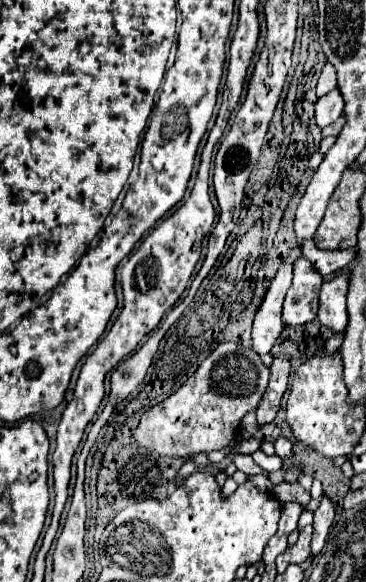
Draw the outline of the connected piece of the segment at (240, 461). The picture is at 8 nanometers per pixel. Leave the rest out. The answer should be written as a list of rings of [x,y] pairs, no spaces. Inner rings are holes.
[[[236,455],[236,457],[232,459],[232,463],[236,465],[236,469],[244,471],[246,475],[260,475],[260,473],[264,473],[264,471],[252,461],[250,455]]]

